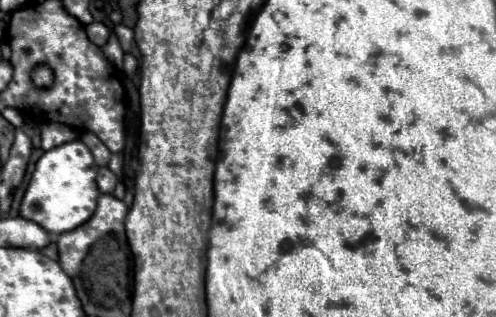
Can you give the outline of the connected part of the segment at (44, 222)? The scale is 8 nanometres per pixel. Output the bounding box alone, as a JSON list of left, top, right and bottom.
[20,140,100,234]

